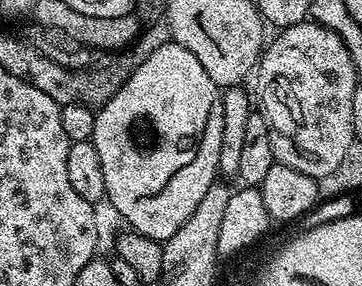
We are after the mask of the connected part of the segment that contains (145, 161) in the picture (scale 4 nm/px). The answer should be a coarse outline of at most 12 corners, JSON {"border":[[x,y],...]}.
{"border":[[174,42],[96,111],[111,203],[167,241],[220,175],[220,88]]}

